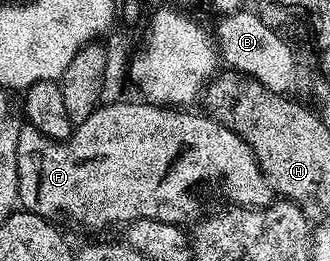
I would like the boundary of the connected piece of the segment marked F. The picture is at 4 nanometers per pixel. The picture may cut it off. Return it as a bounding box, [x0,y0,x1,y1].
[17,98,273,232]

